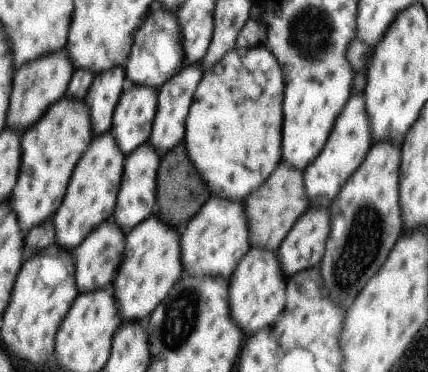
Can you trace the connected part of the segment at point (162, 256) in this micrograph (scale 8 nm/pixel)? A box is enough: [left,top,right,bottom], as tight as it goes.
[113,213,185,323]

